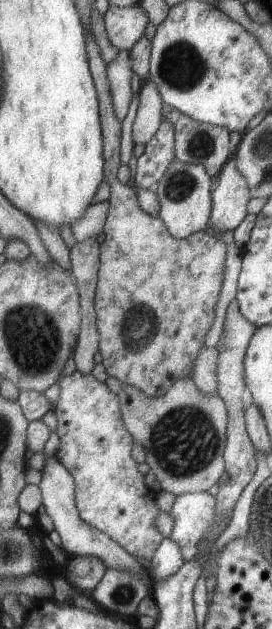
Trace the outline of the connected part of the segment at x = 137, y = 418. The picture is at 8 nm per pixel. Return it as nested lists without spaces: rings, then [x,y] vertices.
[[[177,378],[167,394],[149,398],[139,388],[123,386],[121,414],[134,441],[145,448],[145,462],[163,491],[173,494],[207,492],[227,470],[228,408],[224,399],[209,396],[192,378]]]

